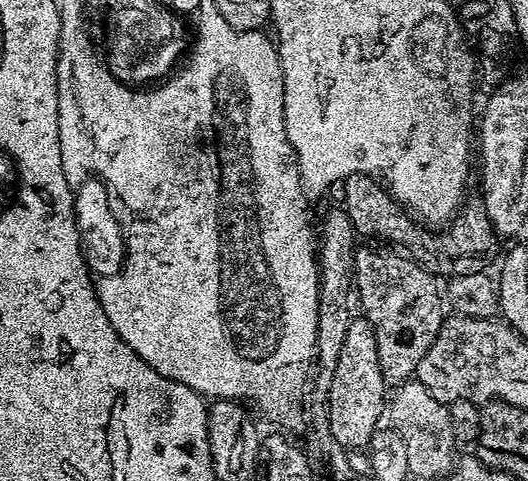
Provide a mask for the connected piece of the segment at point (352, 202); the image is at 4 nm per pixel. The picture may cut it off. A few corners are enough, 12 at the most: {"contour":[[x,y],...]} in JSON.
{"contour":[[374,175],[344,179],[341,207],[360,236],[416,247],[436,277],[487,267],[497,236],[482,206],[436,235]]}

